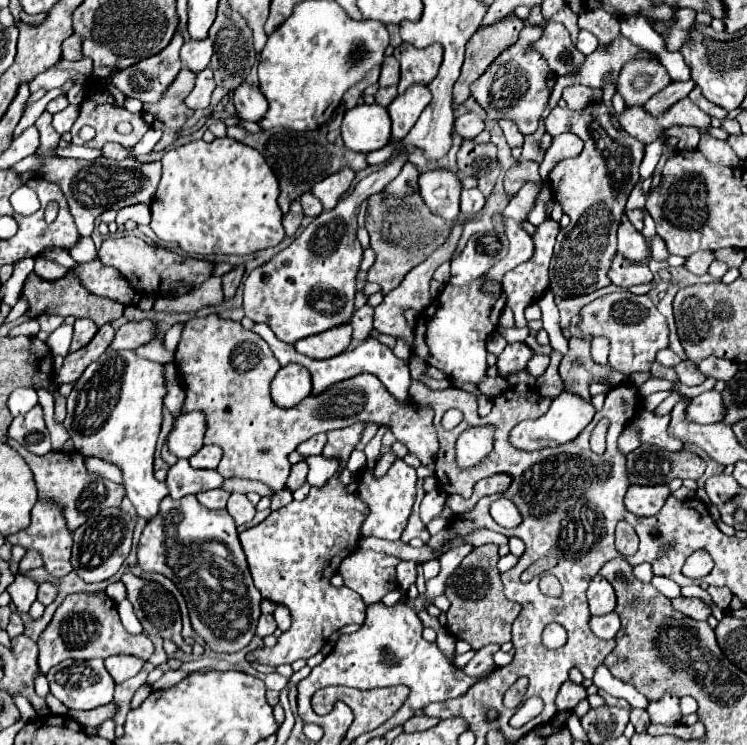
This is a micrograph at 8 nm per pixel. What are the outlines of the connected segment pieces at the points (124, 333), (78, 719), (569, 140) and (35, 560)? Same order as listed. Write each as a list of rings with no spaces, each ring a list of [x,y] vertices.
[[[127,321],[121,325],[115,333],[113,343],[109,345],[111,349],[137,349],[143,343],[149,343],[155,337],[153,333],[153,323],[151,321]]]
[[[109,703],[109,705],[101,705],[101,707],[95,707],[95,709],[89,709],[89,711],[69,711],[67,715],[75,723],[79,723],[83,727],[97,727],[99,723],[103,723],[105,719],[115,715],[115,705]]]
[[[561,133],[561,135],[555,135],[551,145],[547,147],[545,151],[545,159],[541,163],[541,177],[543,181],[549,179],[549,173],[553,171],[553,167],[561,161],[561,159],[567,159],[567,157],[575,157],[579,155],[583,149],[583,143],[577,135],[573,133]]]
[[[27,551],[27,555],[19,563],[19,571],[21,573],[27,573],[27,571],[31,571],[35,567],[41,567],[41,565],[43,565],[43,561],[41,561],[39,553],[37,551]]]

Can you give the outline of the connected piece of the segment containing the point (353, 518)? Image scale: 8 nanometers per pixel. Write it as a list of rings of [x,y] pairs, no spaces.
[[[335,475],[323,489],[311,487],[305,501],[293,501],[283,509],[271,511],[263,523],[239,533],[255,587],[263,599],[287,605],[293,617],[291,627],[277,639],[273,649],[261,647],[249,651],[247,661],[277,667],[285,663],[291,665],[297,659],[309,659],[323,647],[331,633],[345,625],[361,625],[365,621],[367,605],[361,595],[347,587],[337,589],[329,579],[337,573],[341,559],[357,549],[361,537],[359,527],[367,511],[367,505],[353,493],[347,493]]]

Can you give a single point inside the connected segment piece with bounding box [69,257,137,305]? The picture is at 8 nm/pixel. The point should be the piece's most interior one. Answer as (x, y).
(104, 281)

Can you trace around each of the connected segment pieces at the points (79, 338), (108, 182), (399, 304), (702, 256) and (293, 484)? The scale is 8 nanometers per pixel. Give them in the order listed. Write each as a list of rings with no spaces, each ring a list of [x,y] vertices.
[[[77,319],[75,325],[73,325],[73,341],[71,341],[71,347],[69,347],[69,353],[85,347],[97,333],[97,327],[91,319]]]
[[[43,111],[43,115],[37,119],[35,127],[39,129],[39,135],[41,135],[39,137],[41,143],[39,143],[39,149],[35,151],[35,155],[39,159],[43,159],[43,165],[39,167],[37,175],[43,179],[49,179],[61,187],[61,191],[69,203],[71,215],[75,217],[77,229],[83,237],[89,237],[93,233],[93,223],[103,211],[107,211],[107,209],[119,211],[129,205],[151,203],[157,183],[159,183],[159,177],[161,177],[161,163],[159,161],[141,163],[135,157],[129,157],[123,161],[99,157],[93,163],[85,161],[85,159],[65,159],[65,157],[55,155],[55,149],[59,143],[59,133],[51,125],[51,113]]]
[[[457,223],[457,225],[451,229],[451,233],[449,233],[449,237],[445,239],[445,243],[443,243],[439,249],[435,249],[423,263],[419,263],[417,267],[413,267],[413,269],[405,275],[405,279],[401,281],[401,285],[399,285],[397,289],[393,289],[389,295],[385,295],[383,303],[375,309],[375,321],[373,321],[373,325],[375,325],[375,329],[377,329],[379,333],[393,335],[393,337],[397,337],[397,339],[407,341],[407,345],[413,345],[413,339],[415,339],[415,337],[413,337],[413,329],[407,327],[405,317],[403,317],[403,311],[405,311],[405,309],[423,311],[425,307],[429,307],[429,303],[433,303],[433,297],[431,297],[431,293],[429,293],[431,275],[433,275],[433,271],[435,271],[441,263],[445,263],[445,261],[451,259],[455,247],[457,247],[457,241],[459,241],[459,237],[461,237],[461,233],[463,233],[463,223]]]
[[[699,251],[699,253],[693,253],[691,257],[687,257],[685,267],[693,275],[705,275],[707,267],[711,265],[711,261],[713,261],[713,253],[711,251]]]
[[[305,461],[293,465],[291,475],[289,475],[289,479],[287,479],[291,491],[295,491],[295,489],[299,489],[303,483],[307,483],[307,471],[309,471],[309,465],[307,465]]]

